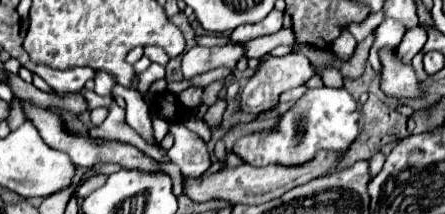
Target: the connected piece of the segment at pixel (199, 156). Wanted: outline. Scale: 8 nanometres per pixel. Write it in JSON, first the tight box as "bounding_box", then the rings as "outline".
{"bounding_box":[167,124,211,176],"outline":[[[173,124],[171,134],[175,136],[175,144],[171,150],[167,150],[167,158],[173,164],[177,164],[181,174],[185,174],[185,176],[205,174],[211,166],[207,144],[197,134],[189,132],[183,124]]]}

